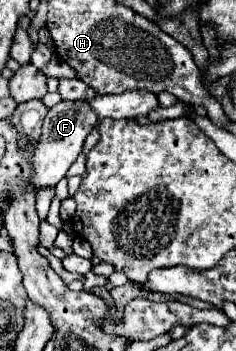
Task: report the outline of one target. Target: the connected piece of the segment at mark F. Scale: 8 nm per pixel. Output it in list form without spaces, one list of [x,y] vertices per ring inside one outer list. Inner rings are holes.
[[[59,102],[57,106],[53,106],[45,120],[43,120],[43,128],[41,128],[41,138],[35,146],[35,152],[31,156],[31,186],[35,190],[39,188],[55,188],[57,182],[67,174],[67,170],[71,168],[71,164],[75,162],[75,158],[81,154],[83,150],[83,142],[87,138],[87,134],[95,128],[97,124],[97,114],[87,106],[87,102]]]

